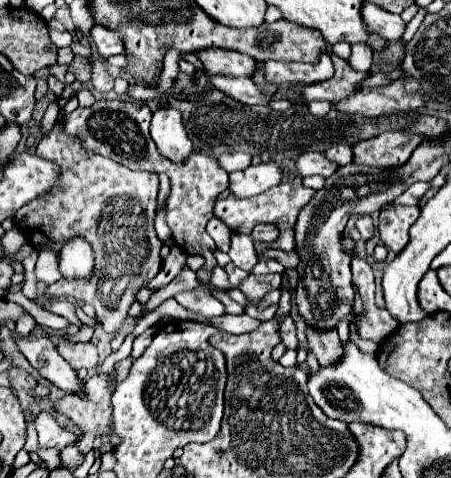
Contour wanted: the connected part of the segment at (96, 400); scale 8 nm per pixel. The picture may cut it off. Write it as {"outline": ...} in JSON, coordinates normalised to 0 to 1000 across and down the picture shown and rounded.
{"outline":[[[206,785],[188,797],[184,826],[157,822],[126,839],[126,856],[144,864],[188,910],[242,910],[246,927],[264,927],[246,910],[246,793],[228,785]]]}

